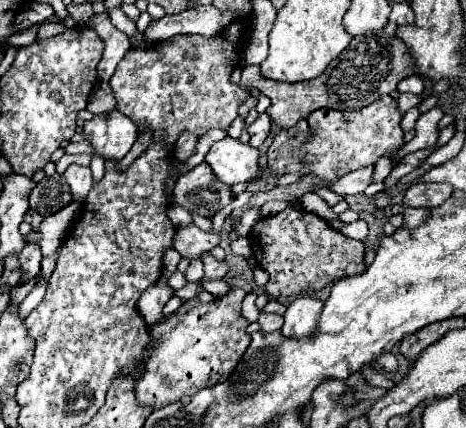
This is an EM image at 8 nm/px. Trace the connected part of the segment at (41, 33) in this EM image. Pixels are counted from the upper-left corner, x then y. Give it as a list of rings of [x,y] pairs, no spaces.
[[[60,23],[43,24],[38,31],[37,39],[45,39],[62,33],[67,27]]]

